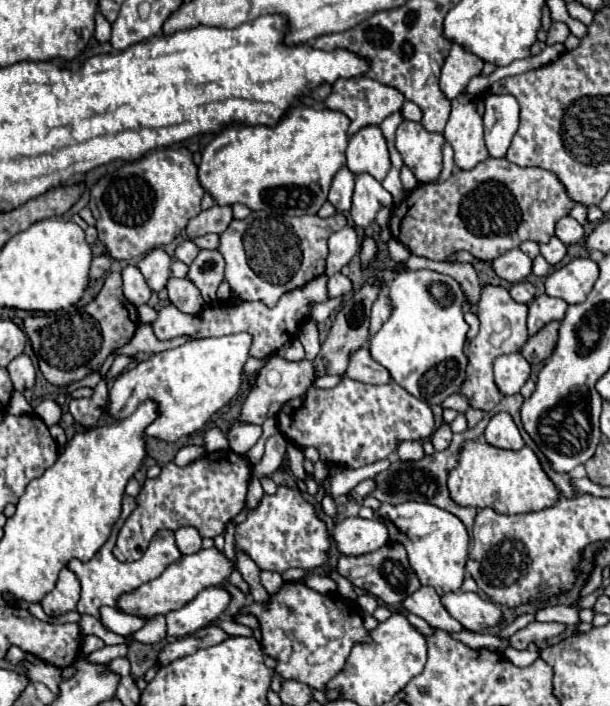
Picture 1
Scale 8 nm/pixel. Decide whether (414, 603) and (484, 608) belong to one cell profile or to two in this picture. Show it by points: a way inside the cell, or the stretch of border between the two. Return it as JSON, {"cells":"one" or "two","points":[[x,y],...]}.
{"cells":"two","points":[[441,596],[441,604],[444,606],[444,609],[456,621],[462,624],[464,630]]}

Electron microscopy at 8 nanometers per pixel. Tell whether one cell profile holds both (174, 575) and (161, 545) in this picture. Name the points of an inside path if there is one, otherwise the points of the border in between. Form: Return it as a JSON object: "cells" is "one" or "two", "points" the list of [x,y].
{"cells":"two","points":[[116,608],[116,601],[122,593],[133,591],[140,587],[140,585],[157,579],[174,561],[178,561],[183,555]]}

